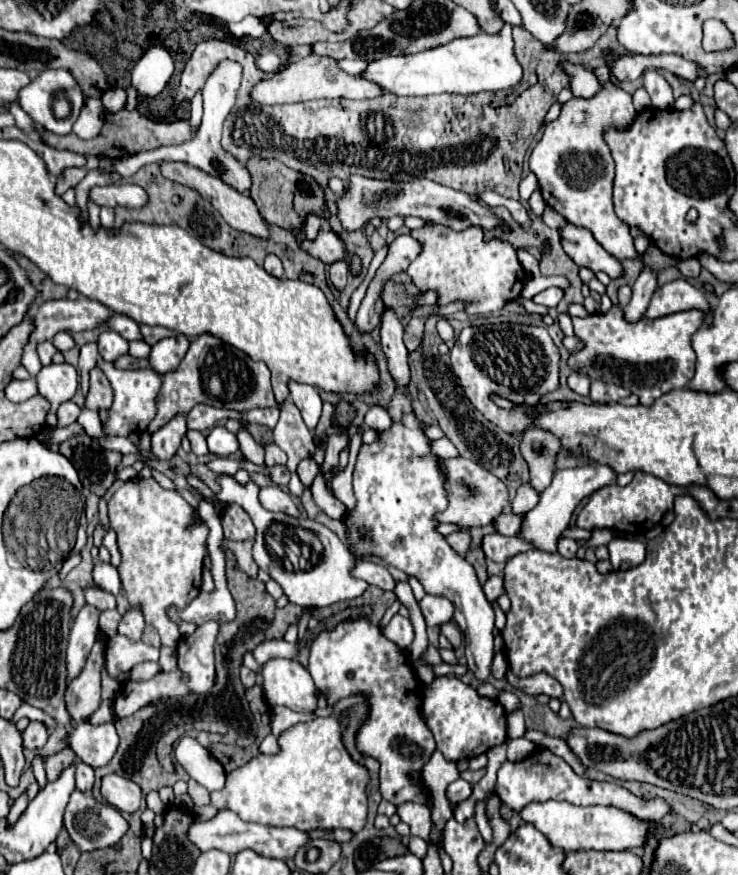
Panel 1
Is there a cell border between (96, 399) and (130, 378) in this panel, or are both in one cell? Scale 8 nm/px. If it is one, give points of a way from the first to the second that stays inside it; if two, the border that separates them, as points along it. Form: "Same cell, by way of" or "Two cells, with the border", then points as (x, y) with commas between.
Two cells, with the border (97, 366), (100, 366), (101, 370), (104, 371), (105, 378), (109, 379), (110, 385), (113, 389), (113, 403), (109, 410)

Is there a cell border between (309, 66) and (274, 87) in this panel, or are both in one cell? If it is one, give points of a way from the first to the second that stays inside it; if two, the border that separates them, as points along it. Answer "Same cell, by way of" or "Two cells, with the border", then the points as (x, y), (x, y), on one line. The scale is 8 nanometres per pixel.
Same cell, by way of (291, 80)

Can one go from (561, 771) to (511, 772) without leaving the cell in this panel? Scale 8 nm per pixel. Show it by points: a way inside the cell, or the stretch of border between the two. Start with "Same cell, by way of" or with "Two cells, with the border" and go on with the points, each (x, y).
Same cell, by way of (536, 769)

